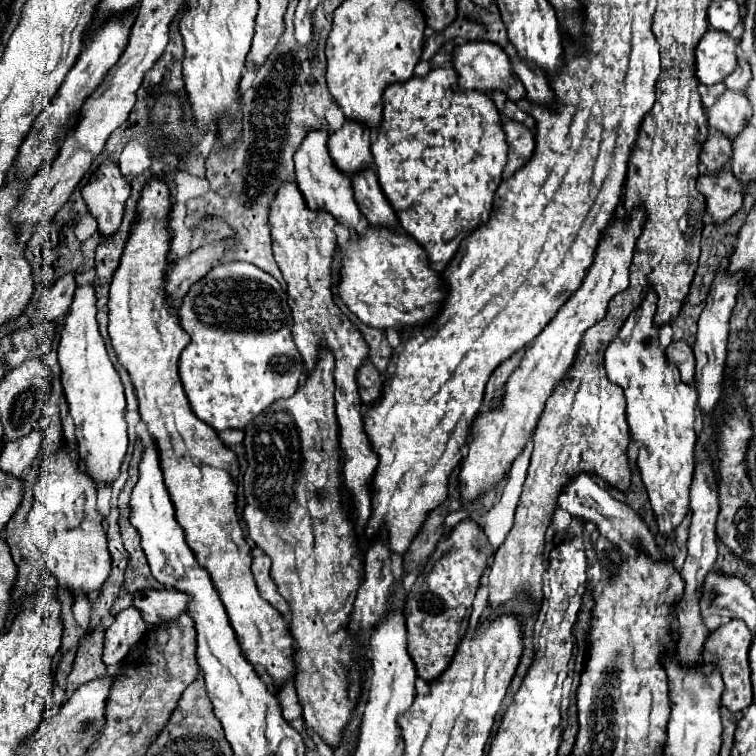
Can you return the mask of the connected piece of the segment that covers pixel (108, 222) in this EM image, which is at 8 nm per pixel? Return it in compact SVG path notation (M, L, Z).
M105 160L81 190L91 216L99 224L103 238L111 238L123 220L125 202L131 196L131 184L121 176L119 166Z

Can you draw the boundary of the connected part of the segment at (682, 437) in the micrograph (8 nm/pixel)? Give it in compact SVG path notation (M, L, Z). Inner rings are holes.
M649 292L643 300L643 304L631 312L631 316L625 320L623 328L619 330L619 336L611 342L611 346L605 350L605 370L607 378L615 384L619 384L625 392L627 400L627 424L631 438L639 444L639 458L637 468L641 472L641 480L647 488L651 508L657 518L657 526L661 534L667 534L675 530L683 518L689 512L689 490L693 482L693 470L695 470L695 406L697 406L697 392L695 388L687 386L679 378L679 370L671 366L665 358L665 352L659 348L657 332L653 328L653 316L657 310L657 296L655 292Z

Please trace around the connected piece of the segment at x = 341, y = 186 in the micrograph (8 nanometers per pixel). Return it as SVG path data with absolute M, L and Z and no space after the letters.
M323 130L311 132L303 144L299 146L299 150L295 152L295 174L297 174L297 186L309 206L309 210L323 210L333 214L345 228L349 230L357 230L359 222L361 222L361 210L353 198L353 188L351 188L351 178L343 178L343 174L339 174L339 170L335 170L335 166L331 166L331 156L327 152L327 138L329 134Z

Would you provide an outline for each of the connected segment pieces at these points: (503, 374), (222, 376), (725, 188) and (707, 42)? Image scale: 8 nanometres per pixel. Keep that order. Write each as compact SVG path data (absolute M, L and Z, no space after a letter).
M519 350L517 354L513 354L511 358L507 358L505 362L501 362L495 372L491 374L487 388L485 388L485 402L491 402L491 398L495 398L495 390L499 390L499 386L503 386L503 382L507 382L507 378L513 374L513 370L519 366L521 358L523 358L525 350Z
M247 262L219 264L191 286L179 308L179 316L183 330L191 336L191 344L179 358L179 376L193 412L211 428L243 430L273 402L291 398L297 392L303 374L303 358L293 342L293 318L287 294L271 274Z
M721 170L719 174L701 174L697 188L705 194L707 212L713 218L713 224L727 222L743 202L743 186L735 182L731 170Z
M707 30L697 46L695 66L701 84L723 82L737 68L737 48L739 40L731 38L723 30Z

